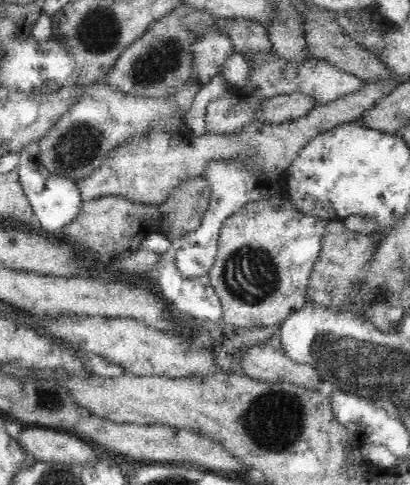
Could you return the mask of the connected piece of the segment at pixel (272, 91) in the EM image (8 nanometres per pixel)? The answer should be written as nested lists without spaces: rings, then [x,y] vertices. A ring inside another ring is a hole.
[[[275,52],[256,53],[244,57],[250,73],[248,83],[244,87],[229,87],[228,93],[222,98],[214,99],[206,109],[206,132],[208,134],[232,134],[241,130],[245,125],[257,119],[257,109],[278,95],[304,93],[314,98],[316,107],[329,105],[346,95],[365,89],[366,83],[352,73],[346,73],[311,55],[308,61],[294,63],[282,59]]]

